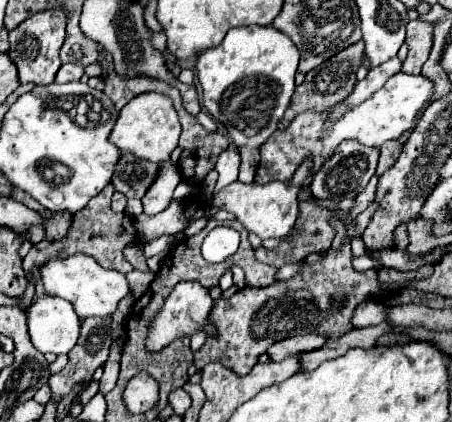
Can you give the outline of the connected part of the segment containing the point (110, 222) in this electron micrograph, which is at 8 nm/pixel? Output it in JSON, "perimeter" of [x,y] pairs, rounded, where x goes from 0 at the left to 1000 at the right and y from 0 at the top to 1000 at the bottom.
{"perimeter":[[[241,436],[206,474],[197,474],[197,483],[179,502],[170,502],[170,512],[162,512],[162,536],[157,536],[153,555],[139,569],[126,569],[122,578],[113,578],[100,592],[69,588],[64,602],[51,616],[55,645],[86,635],[91,626],[100,626],[100,616],[113,616],[113,611],[126,611],[126,607],[131,611],[148,611],[157,602],[188,597],[188,602],[206,607],[223,630],[246,635],[246,640],[259,640],[268,649],[285,649],[294,640],[294,630],[272,616],[272,588],[281,578],[290,578],[290,573],[303,573],[303,550],[299,550],[299,536],[294,536],[294,517],[290,512],[246,502],[246,464],[250,464],[250,455],[254,455],[254,445]]]}

